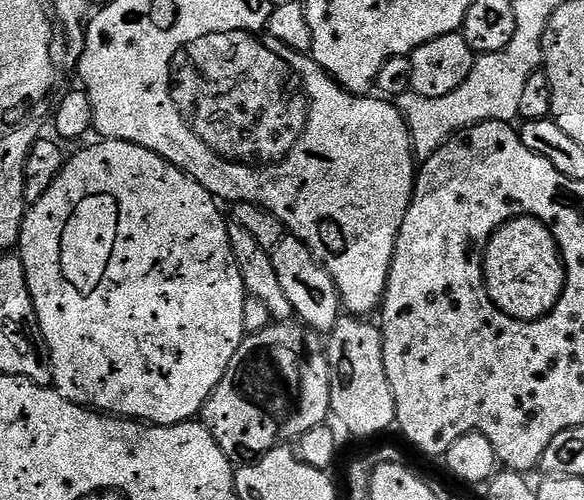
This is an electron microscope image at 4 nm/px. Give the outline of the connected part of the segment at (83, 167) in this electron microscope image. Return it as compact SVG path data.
M96 140L96 145L83 149L66 158L63 169L53 179L53 187L41 195L28 208L19 232L17 255L25 267L25 279L41 331L45 335L47 350L51 356L53 388L62 397L78 405L116 417L146 421L153 425L176 425L182 421L194 421L203 412L203 405L213 395L217 383L225 375L237 347L241 347L244 332L244 308L249 296L248 286L243 284L241 271L233 259L233 251L227 234L228 218L219 208L220 202L211 196L201 183L197 183L185 171L173 167L161 155L140 145L124 141Z

